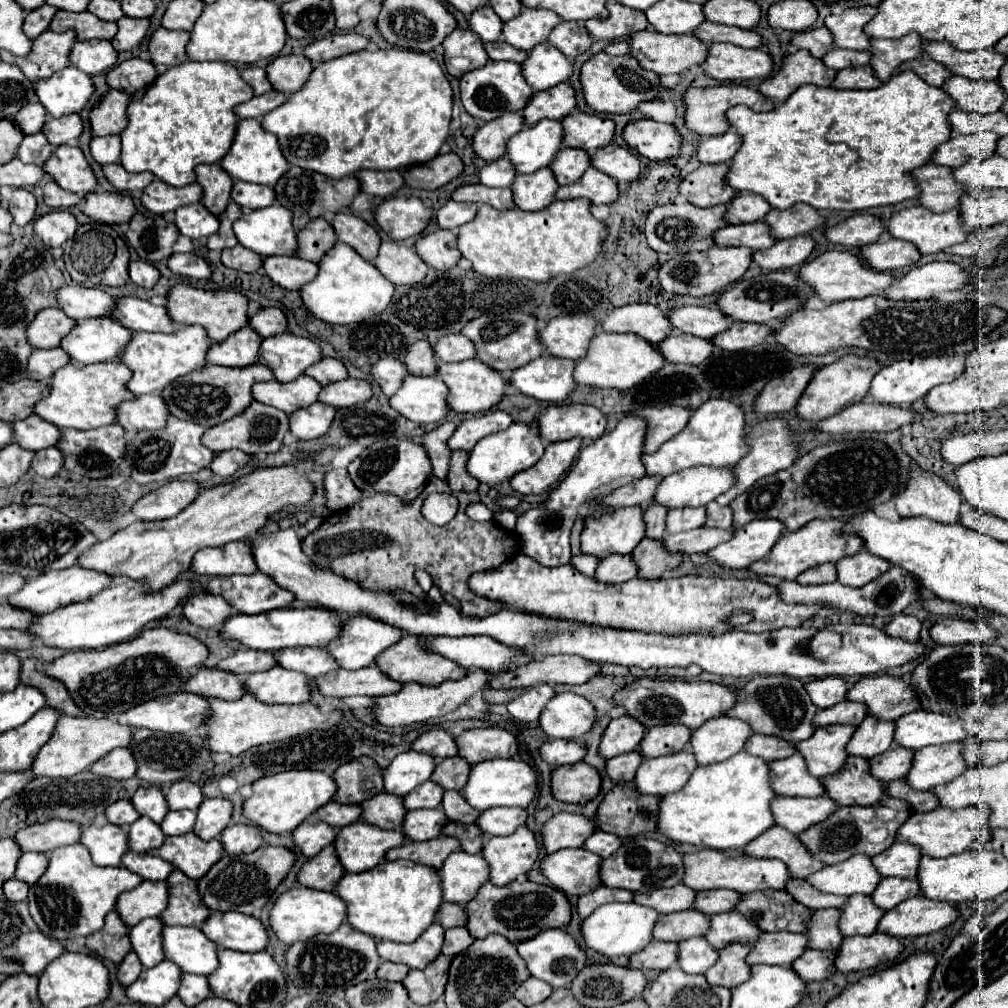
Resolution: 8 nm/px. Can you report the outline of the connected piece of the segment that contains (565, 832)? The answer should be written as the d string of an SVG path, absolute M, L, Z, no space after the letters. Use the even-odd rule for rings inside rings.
M561 812L545 822L541 830L543 848L547 854L557 852L561 848L581 848L585 838L591 836L593 822L585 816Z

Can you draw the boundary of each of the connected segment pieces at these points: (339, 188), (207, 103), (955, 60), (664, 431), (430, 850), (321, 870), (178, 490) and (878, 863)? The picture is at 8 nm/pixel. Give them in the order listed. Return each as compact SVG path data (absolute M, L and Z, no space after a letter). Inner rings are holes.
M289 168L275 184L275 198L281 206L289 208L293 214L293 226L295 228L305 228L305 224L309 224L309 220L321 216L325 210L329 212L337 212L345 206L351 204L351 200L355 198L355 194L359 192L359 182L355 176L345 176L341 180L331 180L327 176L321 176L317 172L307 172L303 168Z
M185 62L171 66L159 74L149 86L133 94L127 106L127 126L121 136L121 164L127 172L151 172L171 186L185 186L195 180L197 164L219 162L231 148L237 118L233 108L253 98L253 90L245 84L235 66L227 62Z
M927 42L923 44L923 52L935 62L949 68L951 74L965 76L969 80L995 80L1001 66L1007 62L1007 58L993 48L959 52L945 42Z
M653 406L633 412L645 416L649 424L645 454L655 454L667 440L677 436L677 432L681 432L689 422L689 410L683 406L663 406L663 408Z
M437 836L427 842L405 842L399 848L393 848L387 852L385 860L411 860L415 864L425 864L431 868L441 868L445 858L459 848L457 838L449 836Z
M327 846L325 850L321 850L317 856L313 856L311 860L307 860L299 874L297 880L301 886L305 888L313 888L313 890L325 890L331 892L335 882L345 874L345 870L341 868L333 846Z
M173 480L143 496L131 510L139 520L165 520L185 510L199 492L197 480Z
M893 842L889 850L873 856L871 862L877 868L881 878L889 878L889 876L915 878L919 858L921 858L921 852L917 852L917 848L913 848L913 844Z

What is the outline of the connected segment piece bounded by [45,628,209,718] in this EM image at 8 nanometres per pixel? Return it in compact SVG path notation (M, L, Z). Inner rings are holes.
M169 628L143 630L133 640L113 644L103 650L77 650L53 660L45 674L53 676L69 688L75 704L93 718L117 718L137 704L157 696L183 692L189 682L191 668L201 668L209 650L203 642L189 634L179 634Z

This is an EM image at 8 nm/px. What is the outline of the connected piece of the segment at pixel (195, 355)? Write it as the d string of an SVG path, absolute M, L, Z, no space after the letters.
M177 326L171 334L153 334L153 332L135 332L119 360L127 364L133 372L133 378L127 384L127 390L135 396L141 394L159 394L165 384L177 376L185 376L201 366L205 366L205 354L209 350L209 338L201 326Z

